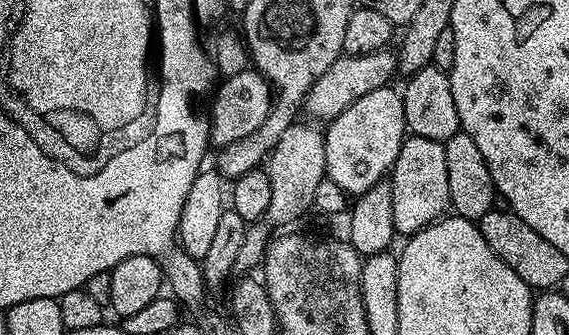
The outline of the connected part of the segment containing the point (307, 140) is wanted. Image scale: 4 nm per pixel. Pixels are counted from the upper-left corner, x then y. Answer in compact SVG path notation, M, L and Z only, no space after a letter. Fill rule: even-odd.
M296 123L289 126L268 157L265 170L268 173L268 180L271 181L270 204L267 205L263 217L248 226L249 232L235 260L236 274L245 275L252 272L249 270L255 267L260 268L274 233L286 228L283 226L295 222L306 213L307 209L313 207L316 186L326 178L326 145L324 132L320 128L317 130L311 127L312 124L306 124Z

